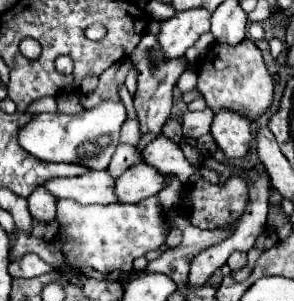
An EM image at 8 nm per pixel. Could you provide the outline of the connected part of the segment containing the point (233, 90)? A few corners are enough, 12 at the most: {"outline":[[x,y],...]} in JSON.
{"outline":[[251,38],[213,44],[197,88],[213,112],[255,120],[273,78]]}

